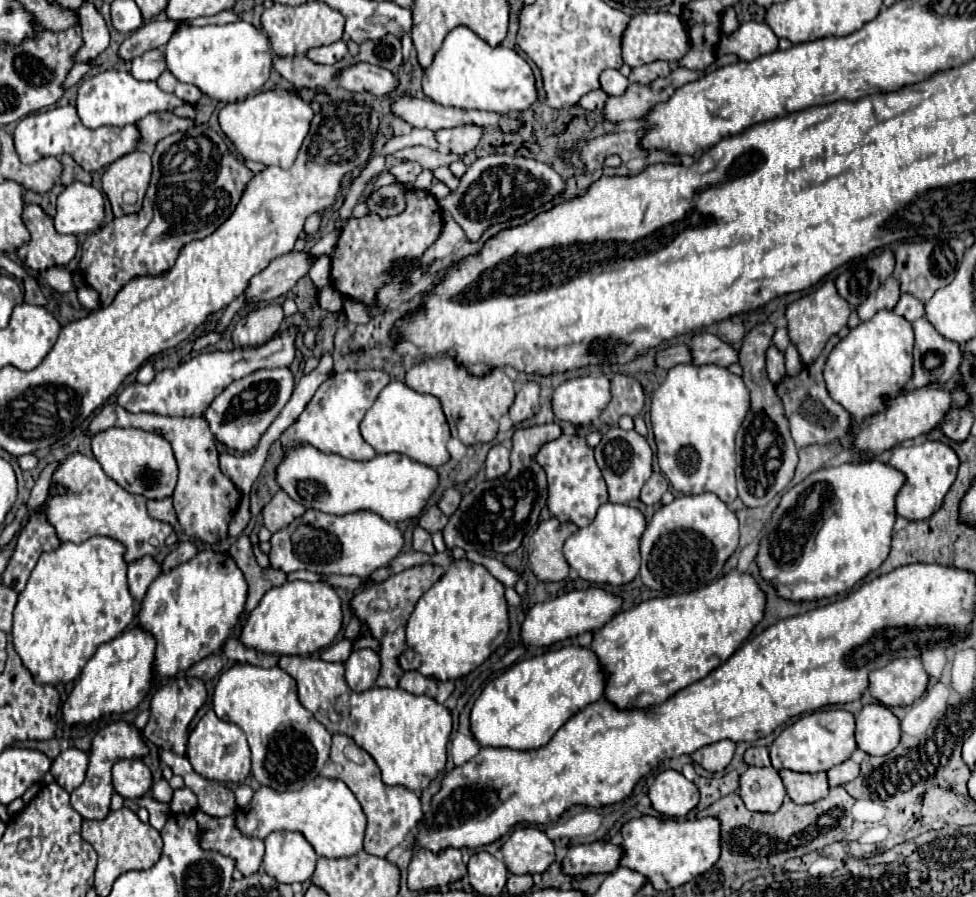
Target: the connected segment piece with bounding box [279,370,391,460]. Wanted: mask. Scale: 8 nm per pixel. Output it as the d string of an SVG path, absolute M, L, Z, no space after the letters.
M347 370L341 374L331 374L313 394L311 402L305 406L301 416L281 434L283 452L291 448L311 444L313 448L325 454L339 454L349 460L371 460L375 458L375 450L363 440L359 432L359 424L365 412L373 406L379 392L389 384L389 374L383 370Z

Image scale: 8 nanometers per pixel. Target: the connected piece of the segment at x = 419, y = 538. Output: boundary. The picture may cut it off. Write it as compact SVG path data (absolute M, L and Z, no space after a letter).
M417 526L417 528L414 528L413 539L416 540L416 543L413 544L413 549L415 551L420 551L430 555L436 553L436 550L432 543L431 535L421 527Z

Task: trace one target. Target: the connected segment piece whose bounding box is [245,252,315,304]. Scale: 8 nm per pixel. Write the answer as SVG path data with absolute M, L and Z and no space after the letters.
M289 252L271 260L271 264L263 272L255 274L251 278L251 284L247 284L245 288L247 304L273 300L279 298L281 294L287 294L293 288L293 284L309 272L313 262L315 260L309 258L305 252L297 254Z

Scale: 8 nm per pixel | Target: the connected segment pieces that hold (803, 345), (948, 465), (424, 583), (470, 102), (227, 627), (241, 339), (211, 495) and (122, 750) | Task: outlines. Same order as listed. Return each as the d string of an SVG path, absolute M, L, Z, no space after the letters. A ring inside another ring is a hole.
M831 280L823 282L817 292L809 294L809 296L803 296L803 298L799 298L793 304L787 306L787 312L785 312L785 316L787 316L787 328L791 324L791 336L789 338L797 346L803 364L815 362L815 358L819 356L819 352L825 348L827 340L833 334L837 334L847 324L849 312L851 312L849 304L837 294L835 284Z
M919 440L897 446L889 464L907 476L905 486L897 494L897 514L909 520L925 520L941 506L947 490L955 482L959 458L951 446L939 440Z
M421 564L421 566L411 566L399 574L389 576L385 582L373 584L369 588L363 588L359 594L355 594L349 600L351 612L361 620L365 630L379 640L379 656L381 656L381 674L377 680L377 686L387 686L387 688L397 688L399 678L403 676L403 668L399 666L399 656L405 652L407 642L405 642L405 626L407 620L417 604L417 600L427 592L439 578L443 576L443 568L437 564ZM377 600L385 600L385 610L377 608Z
M457 26L447 34L433 64L423 74L423 92L441 106L491 110L501 114L523 112L537 100L531 66L511 48L489 46L467 26Z
M199 550L189 562L161 574L149 586L139 610L139 624L157 640L155 680L173 678L177 672L189 670L195 662L215 654L237 624L237 616L243 614L245 600L247 580L227 552Z
M279 304L257 308L239 320L239 324L233 328L231 342L235 348L261 346L279 330L284 318L283 308Z
M105 404L99 414L89 422L87 436L95 436L107 428L139 428L147 432L155 432L171 442L177 464L179 464L179 480L173 492L173 506L177 512L177 520L189 538L195 538L205 544L217 544L227 538L229 522L239 508L241 492L227 480L219 468L219 454L215 448L215 438L209 430L205 418L169 418L159 414L131 414L119 404Z
M117 720L101 728L95 738L91 740L91 750L89 750L89 764L87 764L87 774L85 782L71 792L71 806L87 820L103 820L109 814L109 804L113 796L113 784L111 784L111 768L117 760L121 758L145 758L149 754L149 746L143 740L141 730L125 720Z

